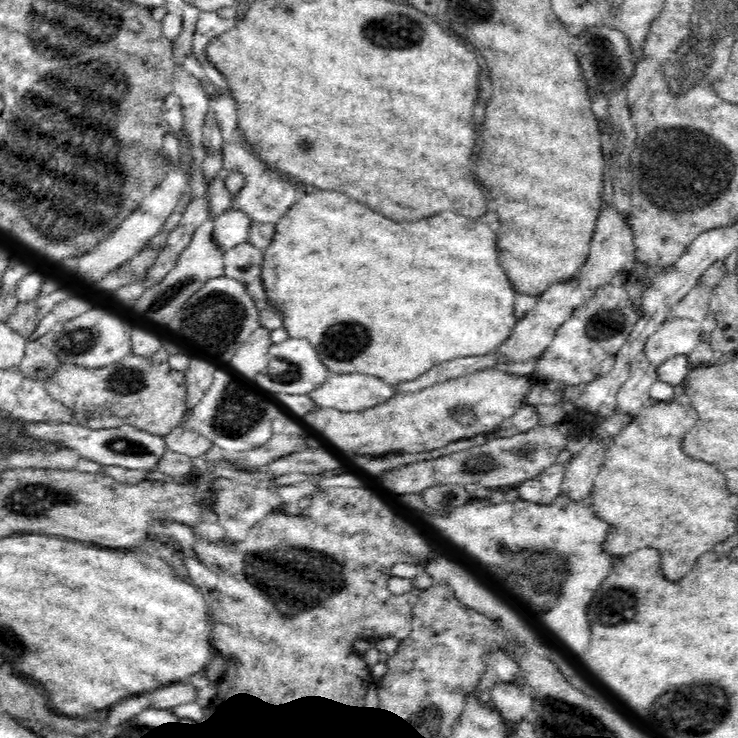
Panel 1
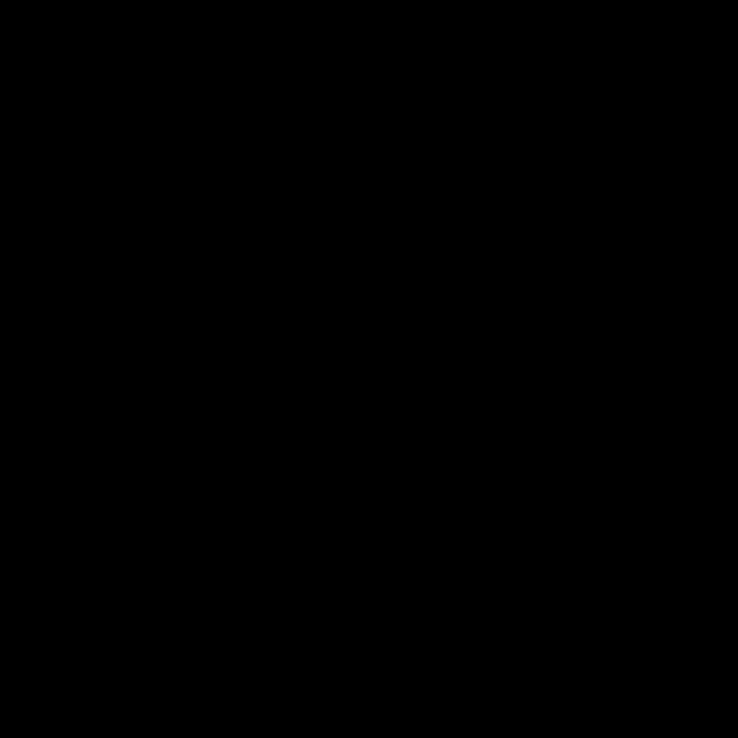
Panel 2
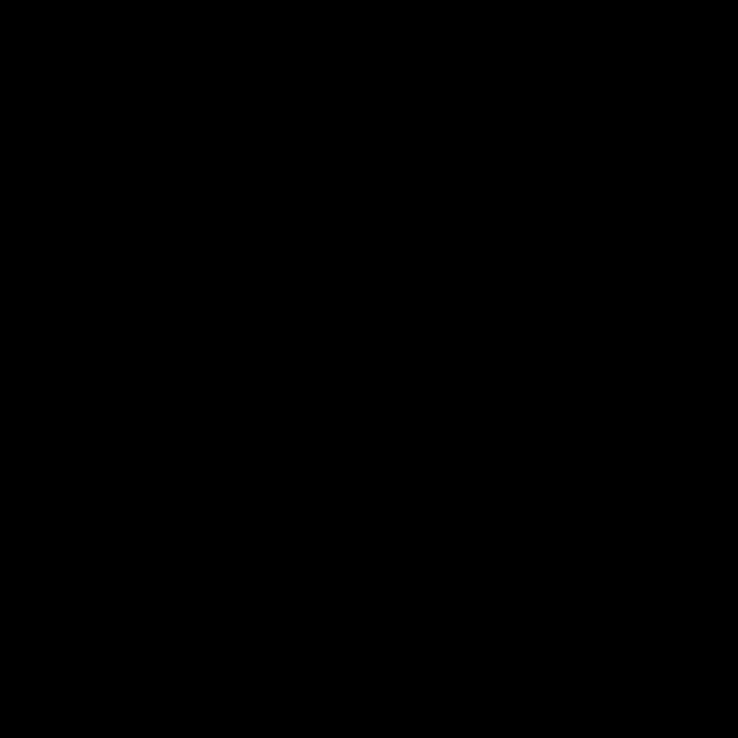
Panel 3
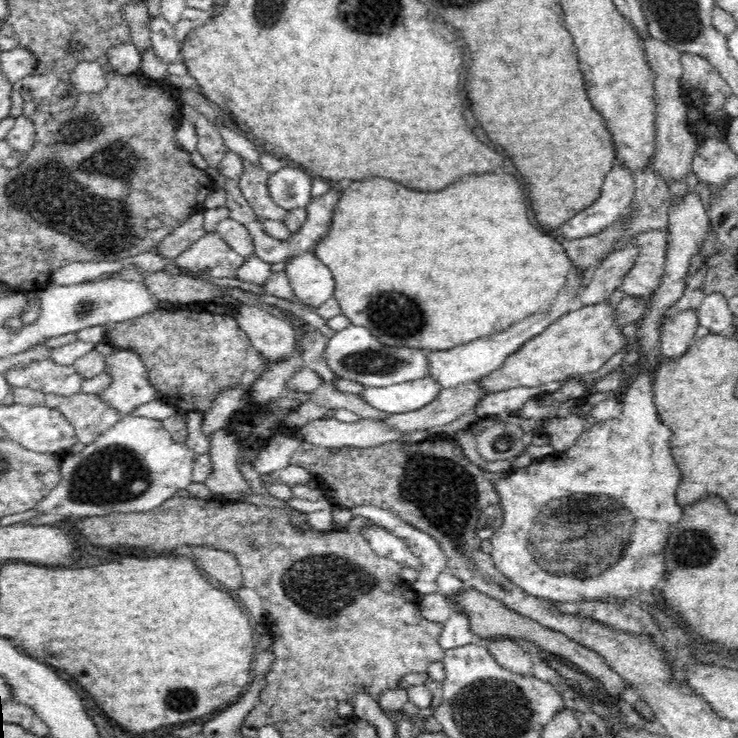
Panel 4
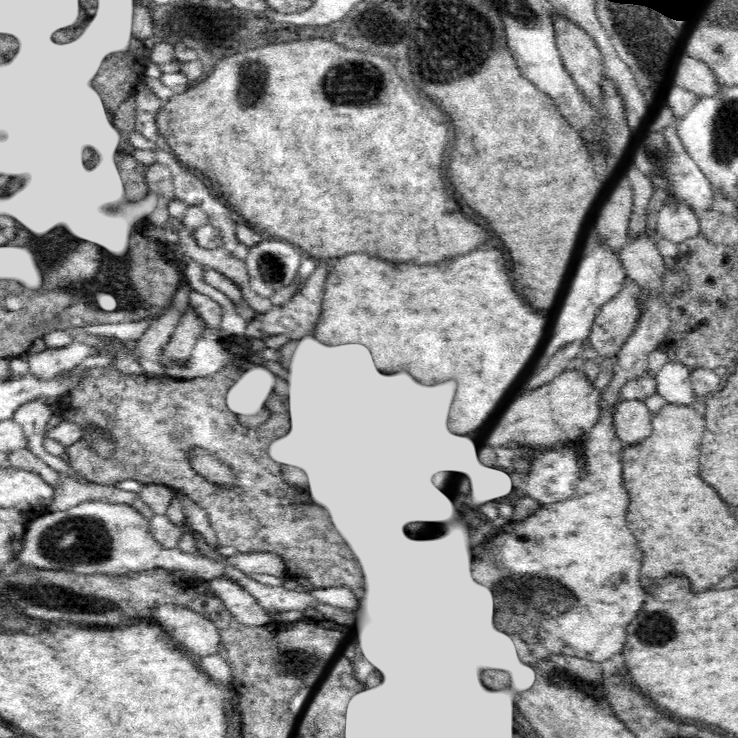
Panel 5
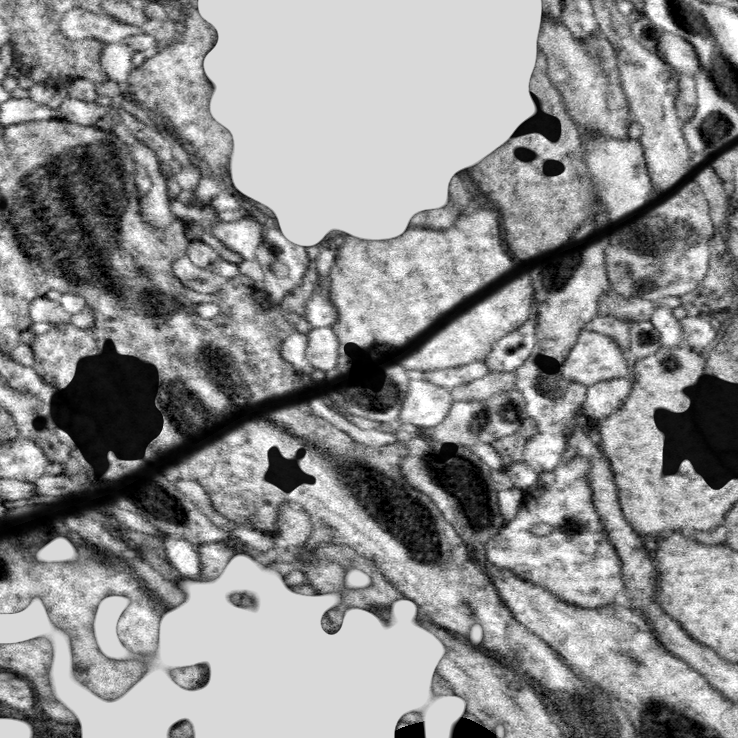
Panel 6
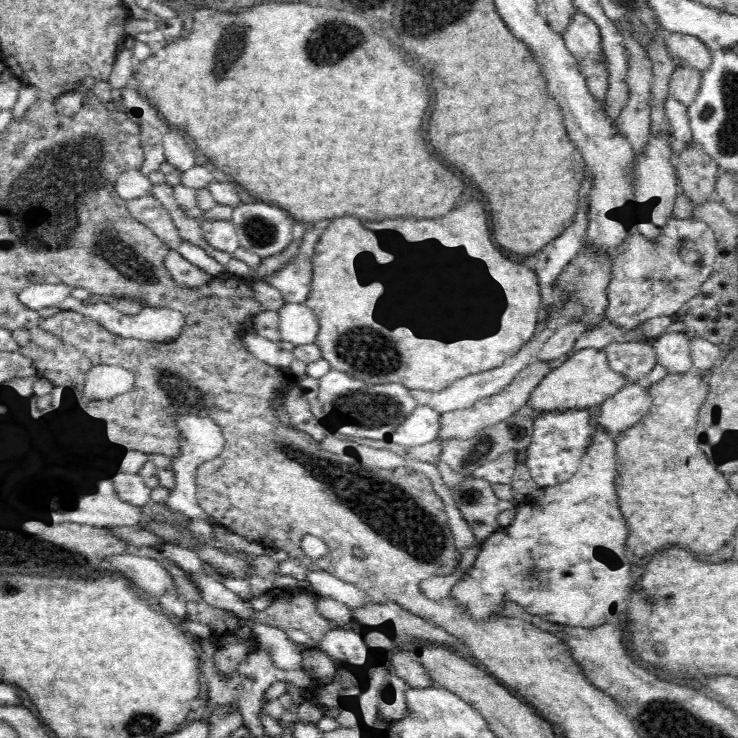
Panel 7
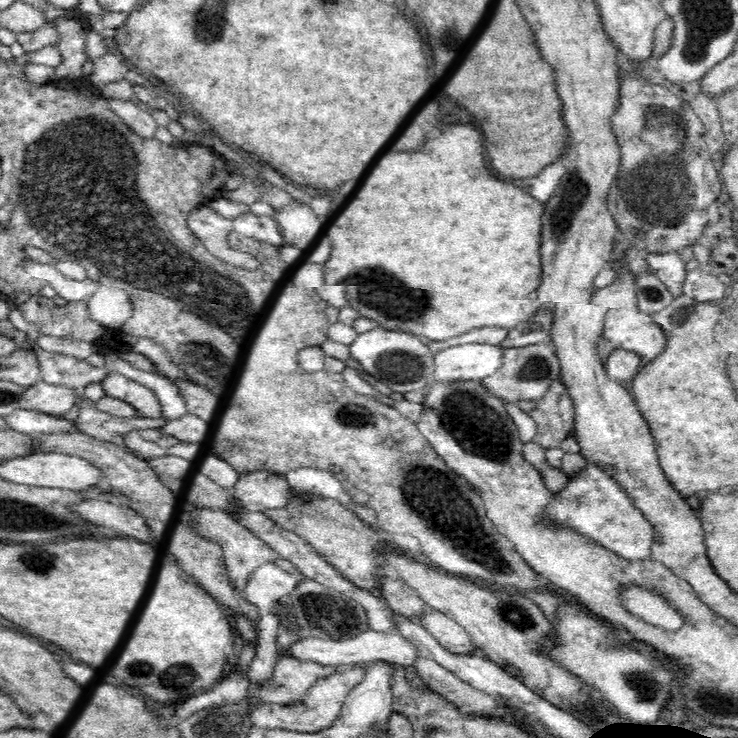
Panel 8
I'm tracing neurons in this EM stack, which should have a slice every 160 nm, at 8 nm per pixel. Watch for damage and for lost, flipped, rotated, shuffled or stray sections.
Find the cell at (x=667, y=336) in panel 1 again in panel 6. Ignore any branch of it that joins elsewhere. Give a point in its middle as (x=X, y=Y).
(x=602, y=400)

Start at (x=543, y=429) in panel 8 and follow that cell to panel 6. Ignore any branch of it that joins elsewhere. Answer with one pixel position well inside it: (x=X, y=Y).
(x=511, y=447)

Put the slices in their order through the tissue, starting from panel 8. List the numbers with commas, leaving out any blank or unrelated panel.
8, 6, 7, 5, 4, 1

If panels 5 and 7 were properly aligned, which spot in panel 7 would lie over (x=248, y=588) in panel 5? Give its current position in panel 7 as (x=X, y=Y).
(x=221, y=546)

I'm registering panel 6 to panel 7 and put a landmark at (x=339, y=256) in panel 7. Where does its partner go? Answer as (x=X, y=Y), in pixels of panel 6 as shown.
(x=349, y=275)

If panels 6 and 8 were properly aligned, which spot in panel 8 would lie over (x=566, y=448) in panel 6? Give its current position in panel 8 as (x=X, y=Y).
(x=595, y=415)

